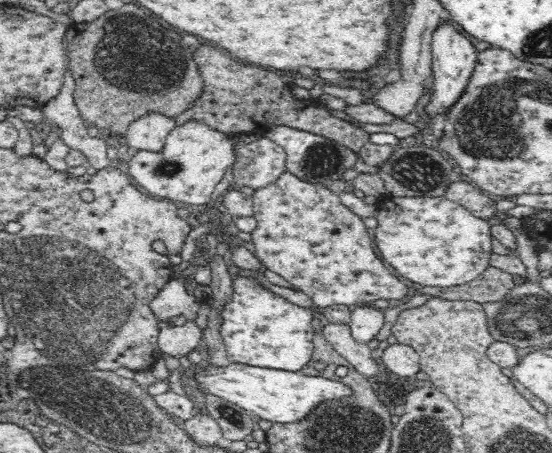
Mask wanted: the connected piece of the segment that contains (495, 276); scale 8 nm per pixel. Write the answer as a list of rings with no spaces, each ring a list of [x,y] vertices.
[[[491,265],[477,279],[470,280],[464,285],[449,288],[424,286],[418,294],[431,294],[433,297],[450,301],[475,301],[481,305],[485,302],[501,300],[509,290],[515,287],[512,276]]]

